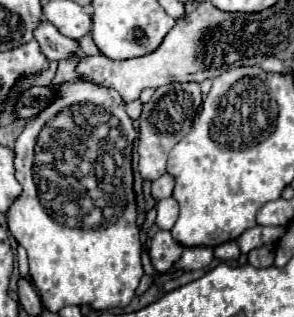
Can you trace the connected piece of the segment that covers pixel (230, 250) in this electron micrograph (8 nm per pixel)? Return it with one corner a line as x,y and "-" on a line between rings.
230,241
230,243
218,245
218,247
214,249
214,257
216,257
216,259
222,259
222,261
238,259
238,257
240,257
240,249
238,249
238,245
236,245
234,241

